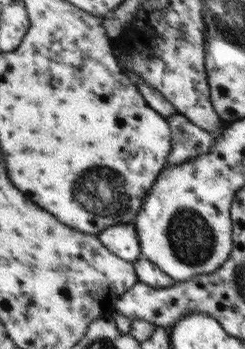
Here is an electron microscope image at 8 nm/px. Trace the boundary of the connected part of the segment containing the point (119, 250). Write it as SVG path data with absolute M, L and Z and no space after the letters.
M132 223L111 226L110 229L103 230L97 236L107 250L127 262L134 263L142 258L138 231L135 230Z

